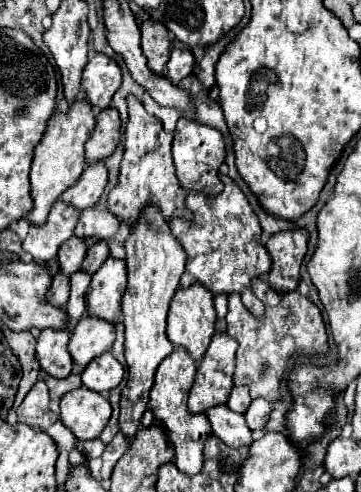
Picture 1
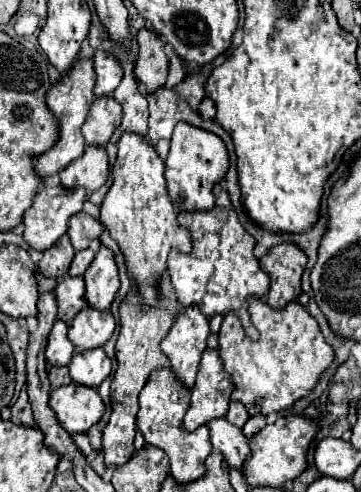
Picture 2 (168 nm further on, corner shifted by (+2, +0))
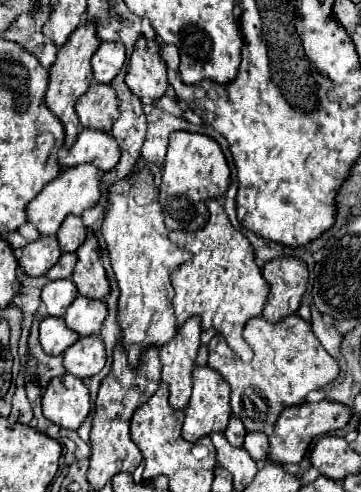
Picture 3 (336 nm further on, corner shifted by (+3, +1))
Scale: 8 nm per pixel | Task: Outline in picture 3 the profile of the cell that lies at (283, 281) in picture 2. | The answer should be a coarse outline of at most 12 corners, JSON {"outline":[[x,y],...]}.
{"outline":[[278,257],[264,265],[270,285],[262,315],[296,313],[308,283],[306,263]]}

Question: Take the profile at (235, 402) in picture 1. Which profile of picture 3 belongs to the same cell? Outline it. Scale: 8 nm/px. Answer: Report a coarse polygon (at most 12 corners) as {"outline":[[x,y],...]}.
{"outline":[[232,415],[224,431],[232,445],[242,445],[244,429],[242,421]]}

